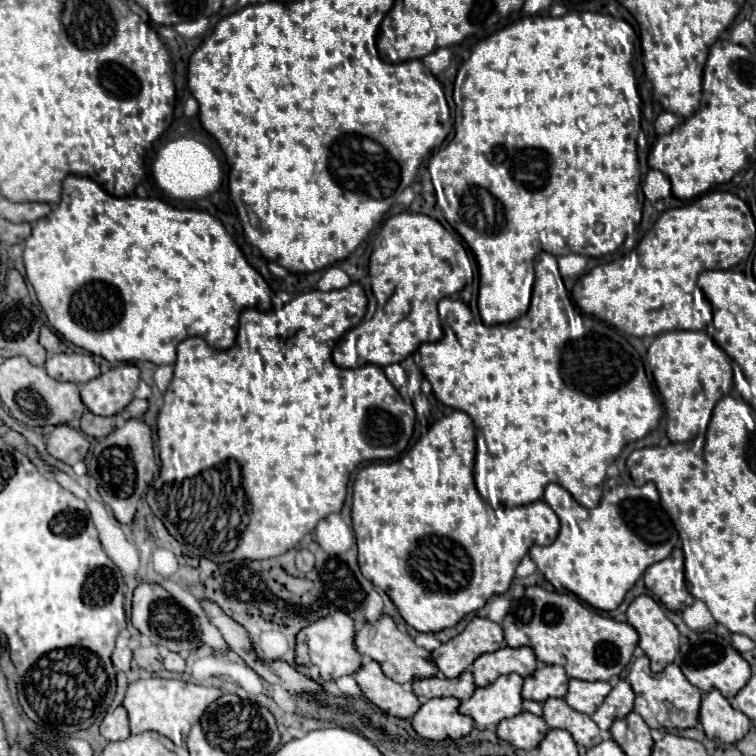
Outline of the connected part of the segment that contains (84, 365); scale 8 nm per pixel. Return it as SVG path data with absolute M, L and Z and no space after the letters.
M60 353L46 359L46 371L56 381L86 383L100 375L100 367L88 353Z

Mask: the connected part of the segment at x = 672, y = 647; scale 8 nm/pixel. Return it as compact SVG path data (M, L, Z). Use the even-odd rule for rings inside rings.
M640 595L636 597L628 611L626 611L628 623L638 631L640 635L640 649L650 659L652 671L662 671L668 663L674 661L678 655L678 629L676 625L664 615L662 607L650 597Z

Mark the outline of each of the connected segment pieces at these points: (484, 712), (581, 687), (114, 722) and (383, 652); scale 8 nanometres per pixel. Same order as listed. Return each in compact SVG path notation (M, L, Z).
M516 673L502 675L488 687L478 687L474 695L460 703L458 711L474 719L478 729L496 725L500 719L514 717L522 711L522 677Z
M570 679L568 683L568 693L566 693L566 703L580 713L592 715L596 707L604 701L604 697L610 691L610 683L604 681L580 681L580 679Z
M116 707L114 711L106 713L106 717L100 723L100 735L106 741L120 741L120 739L126 739L130 735L128 715L126 715L124 707Z
M382 615L380 619L376 619L372 623L366 621L364 627L356 631L354 645L360 651L360 655L368 655L374 661L378 661L384 675L394 679L396 683L410 683L410 681L416 681L416 679L438 675L438 667L432 663L430 653L426 649L418 647L410 635L402 633L396 627L396 623L392 621L390 615Z

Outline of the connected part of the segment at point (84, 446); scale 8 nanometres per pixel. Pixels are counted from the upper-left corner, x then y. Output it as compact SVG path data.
M56 425L46 441L46 451L60 459L66 465L74 465L82 459L82 455L88 451L88 441L84 433L76 431L70 425Z

